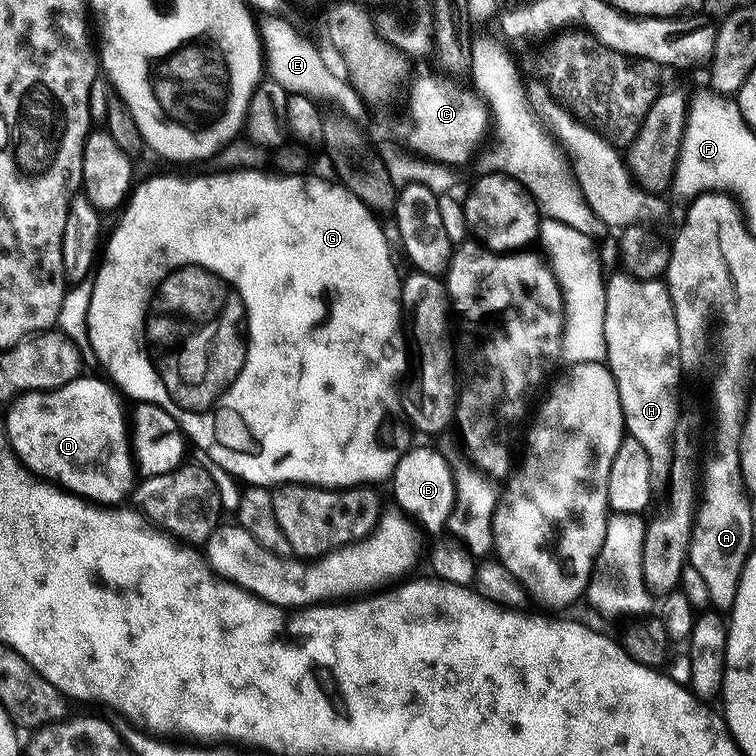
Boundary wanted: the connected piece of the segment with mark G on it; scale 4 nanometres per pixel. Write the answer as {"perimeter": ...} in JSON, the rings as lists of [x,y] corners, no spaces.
{"perimeter":[[[212,170],[212,173],[210,173],[210,174],[209,174],[209,176],[152,176],[152,177],[150,177],[150,178],[149,178],[149,180],[144,180],[144,181],[142,181],[142,182],[141,182],[141,184],[140,184],[140,181],[139,181],[139,183],[137,183],[137,184],[136,184],[136,185],[135,185],[135,187],[133,187],[133,189],[132,189],[132,191],[131,191],[131,193],[130,193],[130,195],[129,195],[129,197],[128,197],[128,199],[127,199],[127,201],[126,201],[126,203],[125,203],[125,204],[124,204],[124,205],[123,205],[123,208],[122,208],[122,211],[121,211],[121,212],[120,212],[120,213],[119,213],[119,215],[120,215],[120,214],[121,214],[121,216],[120,216],[120,221],[118,221],[118,222],[117,222],[117,224],[116,224],[116,229],[114,229],[114,230],[113,230],[113,232],[112,232],[112,237],[110,237],[110,238],[109,238],[109,240],[108,240],[108,237],[107,237],[107,240],[106,240],[106,243],[105,243],[105,244],[104,244],[104,245],[103,245],[103,248],[102,248],[102,255],[101,255],[101,256],[100,256],[100,257],[99,257],[99,260],[98,260],[98,267],[97,267],[97,268],[96,268],[96,269],[95,269],[95,272],[94,272],[94,275],[93,275],[93,276],[92,276],[92,277],[91,277],[91,280],[90,280],[90,310],[89,310],[89,311],[88,311],[88,337],[89,337],[89,338],[90,338],[90,346],[91,346],[91,347],[92,347],[92,349],[93,349],[93,350],[94,350],[94,354],[95,354],[95,355],[96,355],[96,359],[95,359],[95,363],[96,363],[96,364],[97,364],[97,365],[99,365],[99,364],[101,364],[101,366],[102,366],[102,367],[104,367],[104,368],[105,368],[105,370],[106,370],[106,371],[108,371],[108,373],[106,373],[106,376],[107,376],[107,379],[108,379],[108,380],[109,380],[109,381],[111,381],[111,383],[112,383],[112,384],[113,384],[113,385],[115,385],[115,387],[116,387],[116,388],[117,388],[117,389],[119,389],[119,391],[120,391],[120,392],[121,392],[121,393],[123,393],[123,395],[124,395],[124,396],[125,396],[125,397],[128,397],[128,398],[131,398],[131,396],[133,396],[133,398],[134,398],[134,399],[133,399],[133,401],[136,401],[136,402],[139,402],[139,403],[142,403],[142,404],[157,404],[157,405],[158,405],[158,407],[160,407],[160,408],[161,408],[161,409],[162,409],[162,410],[166,410],[166,414],[170,414],[170,418],[174,418],[174,422],[178,422],[178,426],[179,426],[179,427],[180,427],[180,428],[181,428],[181,429],[182,429],[182,430],[183,430],[183,432],[184,432],[184,434],[185,434],[185,437],[187,437],[187,439],[188,439],[188,440],[189,440],[189,441],[191,441],[191,443],[192,443],[192,444],[193,444],[193,445],[195,445],[195,447],[196,447],[196,444],[197,444],[197,446],[198,446],[198,447],[200,447],[200,448],[201,448],[201,450],[202,450],[202,451],[204,451],[204,452],[205,452],[205,454],[206,454],[206,455],[208,455],[208,456],[209,456],[209,458],[210,458],[210,459],[212,459],[212,461],[211,461],[211,463],[212,463],[212,464],[213,464],[213,465],[215,465],[215,467],[217,467],[217,468],[221,468],[221,469],[222,469],[222,470],[226,470],[226,471],[227,471],[227,472],[229,472],[229,473],[230,473],[230,475],[231,475],[231,476],[235,476],[235,477],[236,477],[236,479],[237,479],[237,481],[240,481],[240,482],[243,482],[243,483],[244,483],[244,484],[245,484],[245,485],[248,485],[248,486],[279,486],[279,485],[281,485],[281,484],[291,484],[291,483],[293,483],[293,484],[314,484],[314,485],[316,485],[316,487],[318,487],[318,488],[354,488],[354,487],[357,487],[357,486],[376,486],[376,485],[379,485],[379,483],[378,483],[378,482],[379,482],[379,480],[384,480],[384,481],[387,481],[387,480],[388,480],[388,479],[389,479],[389,477],[391,477],[391,475],[392,475],[392,472],[393,472],[393,471],[394,471],[394,470],[395,470],[395,466],[396,466],[396,465],[397,465],[397,464],[398,464],[398,462],[399,462],[399,458],[400,458],[400,455],[401,455],[401,453],[402,453],[402,452],[404,452],[404,451],[405,451],[405,448],[406,448],[406,443],[405,443],[405,444],[404,444],[404,428],[403,428],[403,426],[402,426],[402,425],[400,425],[400,424],[396,424],[396,412],[395,412],[395,408],[396,408],[396,404],[395,404],[395,402],[394,402],[394,401],[392,401],[392,399],[394,399],[394,398],[395,398],[395,396],[396,396],[396,383],[398,383],[398,382],[399,382],[399,380],[400,380],[400,375],[402,375],[402,374],[403,374],[403,372],[404,372],[404,371],[406,371],[406,370],[407,370],[407,368],[408,368],[408,352],[407,352],[407,350],[406,350],[406,349],[404,349],[404,336],[403,336],[403,334],[402,334],[402,333],[400,333],[400,320],[401,320],[401,324],[402,324],[402,309],[401,309],[401,306],[400,306],[400,286],[401,286],[401,283],[402,283],[402,276],[401,276],[401,273],[399,273],[399,274],[398,274],[398,273],[396,273],[396,264],[395,264],[395,262],[394,262],[394,261],[392,261],[392,252],[391,252],[391,250],[390,250],[390,249],[388,249],[388,240],[387,240],[387,238],[386,238],[386,237],[384,237],[384,232],[383,232],[383,230],[382,230],[382,229],[380,229],[380,224],[379,224],[379,222],[378,222],[378,221],[376,221],[376,220],[375,220],[375,219],[377,219],[377,217],[376,217],[376,216],[375,216],[375,215],[374,215],[374,212],[373,212],[373,210],[372,210],[372,209],[370,209],[370,208],[367,208],[367,207],[366,207],[366,205],[364,205],[364,204],[363,204],[363,203],[362,203],[362,202],[361,202],[361,200],[359,200],[359,198],[357,198],[357,197],[356,197],[356,195],[354,195],[354,194],[353,194],[353,193],[352,193],[352,192],[351,192],[351,190],[349,190],[349,189],[348,189],[348,188],[345,188],[345,187],[344,187],[344,185],[343,185],[343,184],[341,184],[341,183],[339,183],[339,182],[333,182],[333,181],[332,181],[332,180],[331,180],[331,179],[329,179],[329,180],[330,180],[330,181],[328,181],[328,180],[319,180],[319,178],[318,178],[318,177],[316,177],[316,176],[312,176],[312,175],[313,175],[313,174],[301,174],[301,175],[299,175],[299,176],[290,176],[290,175],[287,175],[287,174],[275,174],[275,175],[276,175],[276,176],[271,176],[271,174],[270,174],[270,173],[271,173],[271,171],[268,171],[268,170],[257,170],[257,171],[255,171],[255,172],[230,172],[230,171],[227,171],[227,170]]]}

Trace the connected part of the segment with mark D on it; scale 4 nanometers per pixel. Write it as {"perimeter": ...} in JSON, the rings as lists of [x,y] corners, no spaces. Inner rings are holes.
{"perimeter":[[[81,374],[81,375],[77,376],[77,378],[75,380],[66,382],[66,384],[62,385],[62,387],[56,388],[52,391],[25,392],[23,394],[16,396],[16,398],[7,405],[8,417],[5,418],[4,424],[2,424],[2,428],[3,428],[3,431],[8,433],[8,442],[12,446],[12,451],[15,452],[17,458],[20,459],[21,464],[23,464],[24,467],[29,468],[32,471],[32,473],[34,473],[34,475],[40,477],[41,480],[47,480],[47,481],[63,488],[64,491],[66,491],[66,492],[72,492],[76,496],[82,496],[82,497],[84,497],[85,500],[87,500],[97,506],[120,506],[120,505],[123,505],[125,503],[125,501],[127,501],[129,499],[129,497],[131,497],[131,495],[138,483],[138,469],[132,459],[132,446],[130,443],[130,420],[129,420],[129,417],[126,415],[126,408],[125,408],[125,412],[124,412],[124,403],[126,403],[125,397],[123,395],[121,395],[121,393],[119,391],[117,391],[117,389],[115,387],[113,387],[113,385],[111,383],[109,383],[109,381],[107,379],[101,378],[101,380],[99,380],[99,378],[96,376],[87,376],[87,374]]]}

